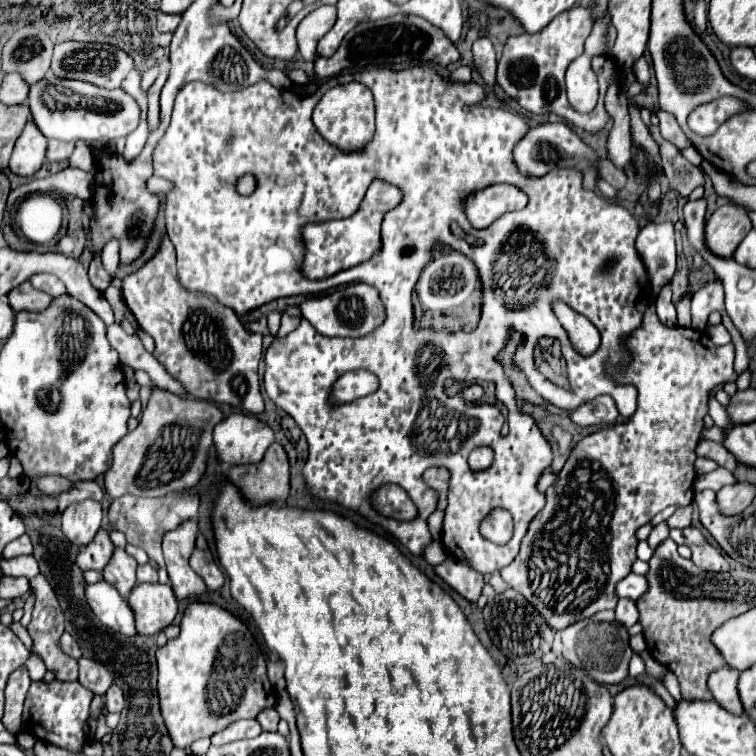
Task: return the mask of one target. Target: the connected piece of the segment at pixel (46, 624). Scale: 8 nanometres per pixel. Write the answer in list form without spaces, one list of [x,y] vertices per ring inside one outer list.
[[[40,572],[38,576],[30,580],[30,590],[33,591],[36,599],[34,613],[32,613],[30,625],[28,625],[28,633],[34,639],[32,651],[42,657],[47,670],[58,671],[56,679],[60,679],[60,681],[78,681],[77,660],[65,655],[58,647],[58,639],[64,633],[64,617],[62,617],[62,611],[60,611],[60,605],[58,605],[58,599],[56,599],[54,591],[52,591],[52,586]]]

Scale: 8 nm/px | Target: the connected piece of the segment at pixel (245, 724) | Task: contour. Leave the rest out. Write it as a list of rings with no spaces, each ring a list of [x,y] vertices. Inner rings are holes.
[[[242,719],[242,721],[236,721],[232,723],[230,727],[226,727],[224,731],[216,733],[212,737],[212,745],[220,747],[220,745],[226,745],[226,743],[232,743],[232,741],[240,741],[240,739],[252,739],[252,737],[258,737],[262,733],[262,727],[256,719]]]

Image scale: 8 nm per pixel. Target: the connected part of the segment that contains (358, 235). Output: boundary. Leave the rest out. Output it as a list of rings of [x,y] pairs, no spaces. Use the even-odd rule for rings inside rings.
[[[374,179],[356,215],[352,215],[350,219],[328,221],[320,225],[306,225],[302,233],[306,243],[306,259],[302,265],[302,273],[308,279],[324,279],[338,271],[344,271],[358,263],[368,261],[380,249],[380,223],[384,213],[394,209],[400,203],[402,203],[402,191],[396,185]]]

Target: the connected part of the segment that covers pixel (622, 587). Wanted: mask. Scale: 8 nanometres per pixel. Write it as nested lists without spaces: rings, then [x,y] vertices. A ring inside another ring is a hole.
[[[630,573],[626,579],[622,579],[618,585],[616,585],[616,593],[618,597],[628,597],[628,599],[638,599],[642,597],[642,593],[646,593],[648,585],[646,585],[646,577],[644,575],[636,575],[636,573]]]

